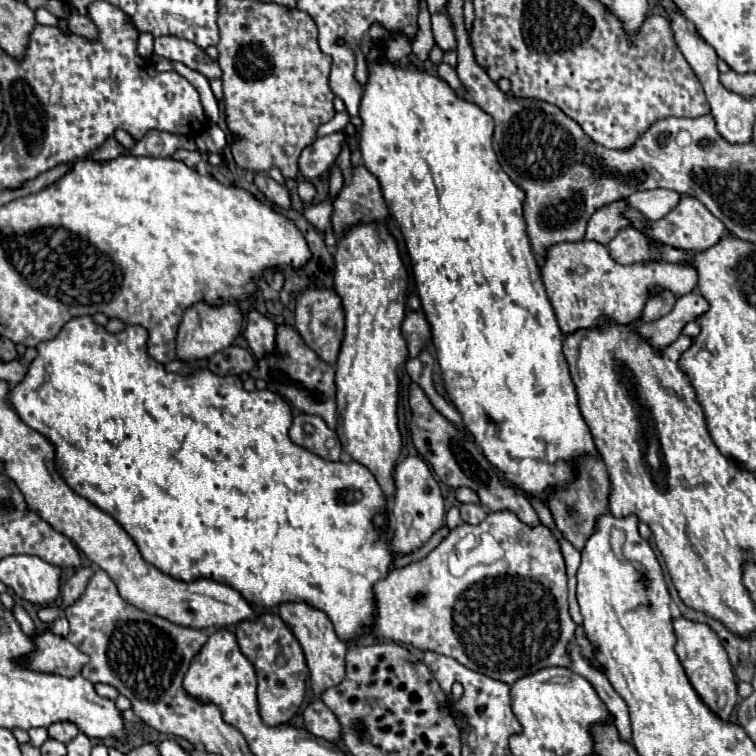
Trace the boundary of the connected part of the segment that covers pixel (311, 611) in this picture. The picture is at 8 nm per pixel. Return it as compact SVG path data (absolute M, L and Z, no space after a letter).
M299 601L299 603L281 603L277 607L277 613L287 623L287 627L293 631L293 635L297 637L297 641L301 643L301 647L305 651L305 659L307 659L307 667L311 671L311 685L313 685L315 695L321 695L325 689L339 685L345 677L347 643L337 637L329 617L323 611L311 607L303 601Z

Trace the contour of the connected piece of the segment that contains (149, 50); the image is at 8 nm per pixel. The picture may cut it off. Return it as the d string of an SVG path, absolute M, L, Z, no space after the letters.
M141 33L137 41L137 54L140 57L149 57L153 54L153 36L151 33Z

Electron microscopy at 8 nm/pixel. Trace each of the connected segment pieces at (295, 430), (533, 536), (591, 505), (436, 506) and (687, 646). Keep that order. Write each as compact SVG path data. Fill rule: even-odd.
M299 413L293 419L293 425L289 429L289 437L295 445L299 445L299 447L307 445L309 451L313 451L315 455L319 455L323 459L339 461L339 453L341 453L339 437L317 415Z
M489 513L479 525L459 525L423 559L401 569L391 569L389 575L375 583L375 619L373 635L407 643L419 649L431 649L441 655L457 659L461 665L489 675L493 679L513 683L523 675L535 673L543 667L569 667L567 643L575 639L575 623L567 609L567 575L559 541L545 525L529 527L515 513ZM491 533L503 547L503 557L491 565L471 567L463 577L453 577L447 569L451 549L465 535Z
M599 453L577 457L575 471L577 471L577 477L569 487L565 487L565 489L563 487L561 489L549 487L547 505L551 509L551 515L555 519L557 529L563 533L563 537L569 543L573 543L573 547L577 547L581 551L585 545L585 539L595 529L595 519L609 511L609 507L607 507L607 503L609 503L607 501L609 499L609 475L607 475L605 463L603 463Z
M409 455L405 457L397 467L395 467L395 499L393 499L393 531L391 531L391 549L395 553L409 555L417 551L421 545L425 545L441 527L445 519L445 505L441 497L441 489L437 481L431 475L431 469L419 455Z
M685 617L673 619L673 633L677 637L675 653L681 661L681 665L685 667L685 673L687 673L693 689L699 693L699 697L709 705L709 709L717 717L727 721L739 701L739 695L737 695L737 679L733 675L727 651L723 649L717 633L709 625L695 623Z

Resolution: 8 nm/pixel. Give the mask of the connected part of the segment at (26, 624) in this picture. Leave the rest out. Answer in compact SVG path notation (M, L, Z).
M15 605L11 611L13 611L13 617L17 619L17 623L19 623L19 627L23 629L23 633L25 633L25 635L33 635L33 633L39 633L37 625L31 621L29 613L27 613L27 611L25 611L21 605Z

